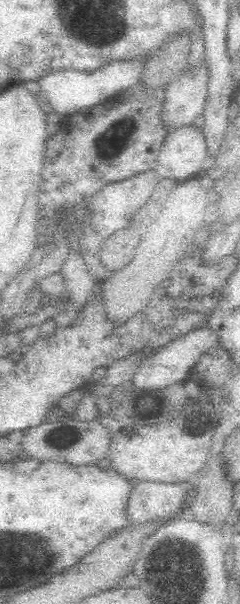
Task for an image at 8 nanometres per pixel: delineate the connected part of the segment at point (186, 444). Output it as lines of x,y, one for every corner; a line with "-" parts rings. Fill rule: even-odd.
166,420
160,424
146,424
146,426
132,426
122,434
112,438
110,456
112,466
118,466
122,474
128,478
152,480
152,482
182,482
194,476
208,460
210,442
214,430
202,434
188,434
180,430
180,422

